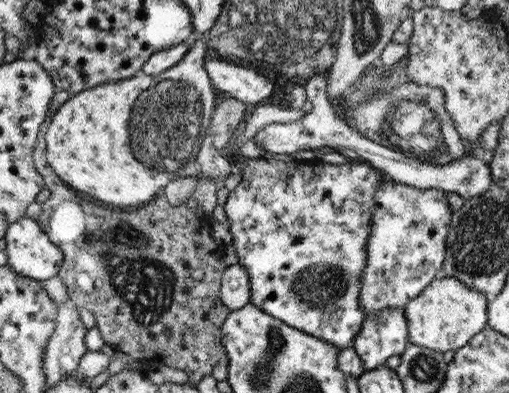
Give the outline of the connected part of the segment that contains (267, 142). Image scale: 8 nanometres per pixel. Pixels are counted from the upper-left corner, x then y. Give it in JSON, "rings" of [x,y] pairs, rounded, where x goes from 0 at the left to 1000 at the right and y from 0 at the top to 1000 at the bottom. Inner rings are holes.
{"rings":[[[648,181],[611,196],[597,216],[603,232],[603,257],[613,260],[613,280],[591,303],[572,313],[532,313],[517,323],[499,346],[503,366],[536,392],[572,392],[591,382],[668,382],[680,387],[690,399],[721,412],[727,425],[735,425],[752,448],[780,466],[798,466],[800,473],[821,476],[827,483],[857,478],[874,491],[890,489],[902,494],[912,506],[929,506],[951,494],[959,473],[969,463],[965,417],[951,415],[949,405],[931,397],[910,399],[906,407],[886,412],[878,420],[847,420],[796,397],[792,389],[741,366],[717,351],[697,326],[690,326],[682,308],[664,303],[658,265],[650,265],[644,252],[644,209]]]}

